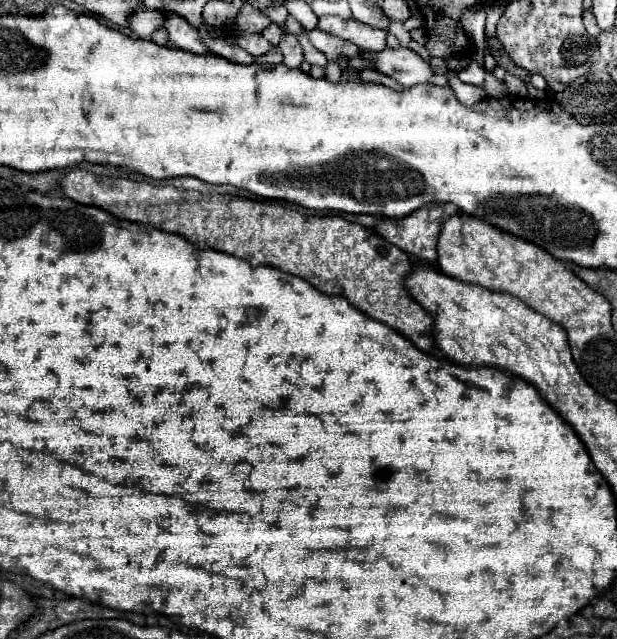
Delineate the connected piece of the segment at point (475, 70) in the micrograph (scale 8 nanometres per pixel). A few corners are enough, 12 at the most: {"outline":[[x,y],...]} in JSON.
{"outline":[[475,60],[459,70],[459,80],[483,86],[487,70]]}

